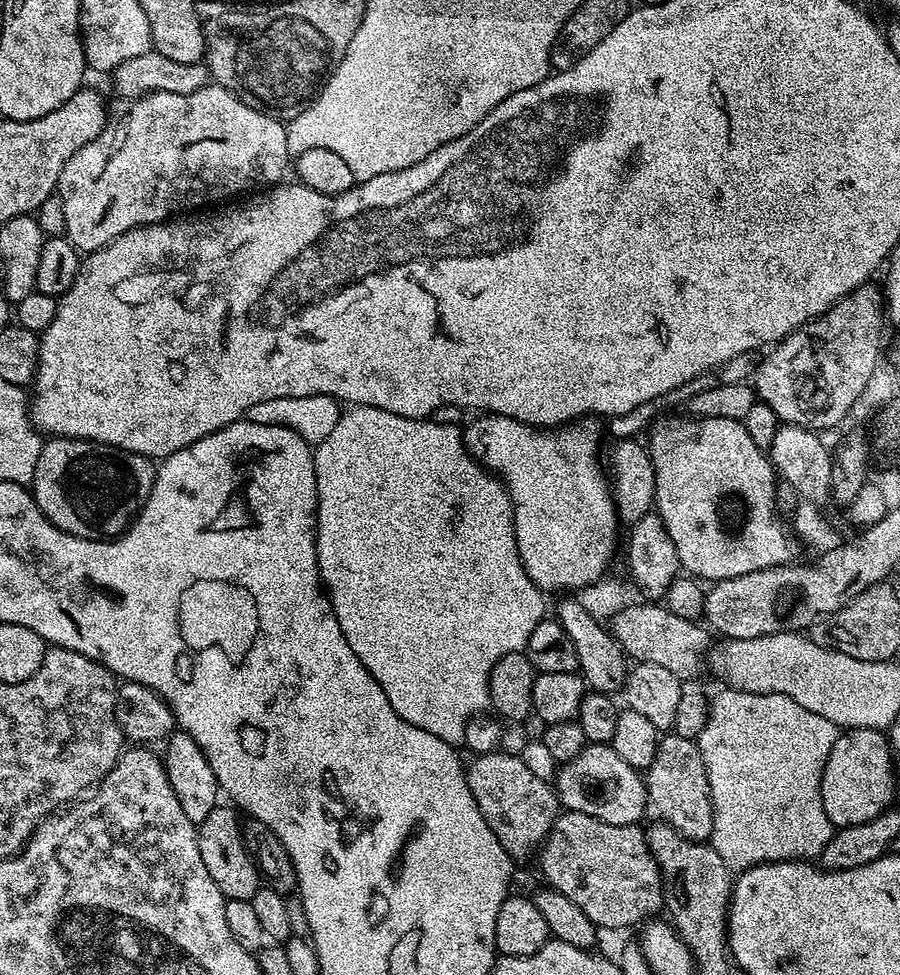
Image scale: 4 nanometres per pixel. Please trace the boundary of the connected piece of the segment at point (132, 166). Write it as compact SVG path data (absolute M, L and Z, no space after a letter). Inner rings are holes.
M210 82L202 90L194 90L194 94L151 92L139 96L137 100L127 101L123 106L125 108L117 112L115 109L114 114L109 115L97 137L86 142L72 155L70 162L62 166L58 195L66 213L64 236L81 254L105 248L135 228L163 224L177 213L216 206L241 194L279 185L285 179L284 171L287 168L289 171L285 121L275 120L246 106L246 102L239 100L221 84Z

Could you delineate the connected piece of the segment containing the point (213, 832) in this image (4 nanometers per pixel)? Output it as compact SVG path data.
M217 806L210 810L206 822L198 825L198 850L202 853L202 862L206 865L210 878L214 878L214 886L222 890L225 900L251 900L255 892L262 887L260 872L244 844L244 830L237 809L227 807Z

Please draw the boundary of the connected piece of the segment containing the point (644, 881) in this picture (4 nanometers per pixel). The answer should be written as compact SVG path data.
M561 811L553 828L538 849L540 872L545 876L547 887L558 890L590 918L597 929L632 928L651 921L664 908L664 882L660 867L652 857L645 829L640 824L610 826L590 814Z

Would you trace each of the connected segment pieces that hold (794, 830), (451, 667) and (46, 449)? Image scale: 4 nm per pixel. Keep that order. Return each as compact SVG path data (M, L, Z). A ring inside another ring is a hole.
M730 687L723 691L711 697L708 717L698 737L714 810L712 848L718 850L722 862L733 870L774 860L811 861L819 857L834 831L822 806L822 774L841 729L830 718L798 706L786 694L750 694Z
M365 404L349 407L341 415L338 426L334 426L334 431L322 443L315 445L312 461L314 462L314 474L316 475L316 557L318 558L320 583L324 585L327 591L328 601L332 603L332 609L338 618L338 626L342 626L342 634L346 634L346 642L350 642L350 650L354 650L354 654L360 659L362 666L366 666L366 670L370 670L374 682L378 682L378 686L382 686L382 694L386 694L386 698L390 698L390 706L394 706L394 710L402 719L410 722L410 726L430 730L430 734L438 734L438 738L442 738L446 743L453 746L463 745L467 724L470 723L473 717L479 717L489 711L490 670L494 670L498 658L502 658L506 654L523 652L526 642L530 642L530 634L534 630L534 626L538 626L538 622L545 620L547 612L544 611L548 608L547 602L544 601L547 600L545 593L541 592L540 587L532 581L530 574L526 574L526 570L522 566L522 558L518 554L518 542L516 541L512 500L508 496L508 489L505 488L499 476L489 472L483 464L479 464L471 456L464 444L463 431L457 425L440 425L429 418L423 420L402 418L398 414L390 414L390 410L378 410Z
M57 436L43 441L38 454L38 466L34 466L30 491L44 517L58 530L81 536L84 540L107 540L126 532L128 525L136 519L154 486L156 469L157 465L142 454L93 440L72 440L69 436Z

